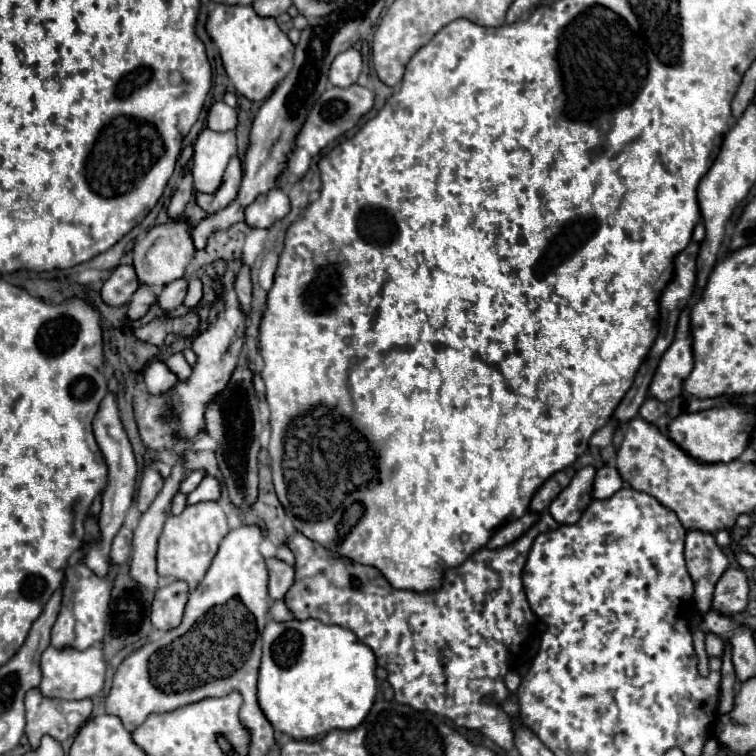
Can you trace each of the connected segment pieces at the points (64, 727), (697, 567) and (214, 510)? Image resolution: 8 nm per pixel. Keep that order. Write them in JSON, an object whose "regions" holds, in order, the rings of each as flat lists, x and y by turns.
{"regions":[[[32,688,26,694,26,736,30,740,30,746,36,748,40,744,40,738,44,734,50,734,52,738,56,738,58,742,66,740,68,736,74,736,84,722,90,718,92,714,92,700,58,700,58,698,46,698,42,696,42,692,38,688]],[[692,530,686,534,684,546,686,566,694,580,694,602,700,612,712,610,714,586,722,572,728,568,728,558,718,548,712,534]],[[202,502,196,506,186,506,186,510,178,516,168,516,164,530,158,538,158,574,170,576,174,580,188,582,190,590,194,590,204,578,220,540,228,534,226,514,218,502]]]}

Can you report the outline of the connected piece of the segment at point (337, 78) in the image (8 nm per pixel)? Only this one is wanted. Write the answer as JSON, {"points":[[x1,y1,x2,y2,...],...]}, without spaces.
{"points":[[350,48,350,50,346,50,334,58,334,62,330,64,328,80,332,86,348,88,350,84,356,82,360,72,362,72,362,56,358,50]]}

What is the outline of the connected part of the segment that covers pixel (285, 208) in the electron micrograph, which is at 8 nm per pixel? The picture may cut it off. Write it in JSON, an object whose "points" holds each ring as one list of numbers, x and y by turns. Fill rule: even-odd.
{"points":[[272,188,270,192,258,196,246,208,246,224,250,228,270,228,274,222,282,220,288,212,290,212,288,196,282,190]]}

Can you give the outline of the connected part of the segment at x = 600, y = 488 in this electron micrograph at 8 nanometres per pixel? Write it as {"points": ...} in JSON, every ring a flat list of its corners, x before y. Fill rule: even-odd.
{"points":[[602,466,602,468,596,470,594,482,592,482,592,498,596,498,596,500,610,498,622,486,624,486,624,482,622,482,618,470,616,468,610,468,610,466]]}

